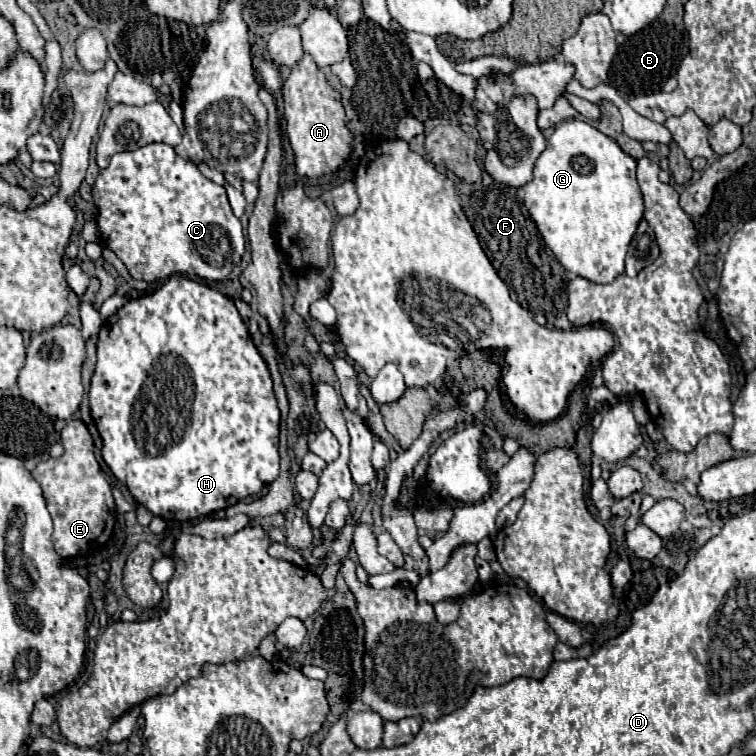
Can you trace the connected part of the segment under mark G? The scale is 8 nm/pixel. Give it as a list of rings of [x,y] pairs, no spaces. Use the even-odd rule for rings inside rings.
[[[566,120],[556,126],[546,150],[536,160],[534,180],[524,188],[524,206],[532,214],[546,246],[568,272],[590,282],[608,284],[624,274],[624,256],[644,214],[642,192],[636,182],[636,160],[624,154],[616,140],[598,132],[594,126],[582,120]]]

